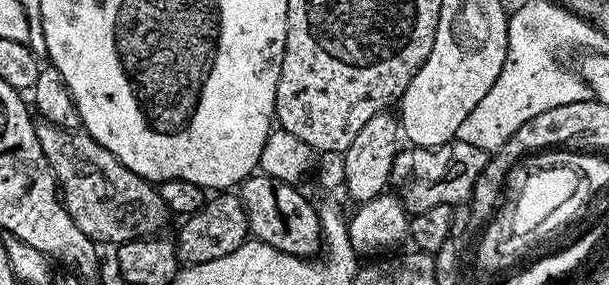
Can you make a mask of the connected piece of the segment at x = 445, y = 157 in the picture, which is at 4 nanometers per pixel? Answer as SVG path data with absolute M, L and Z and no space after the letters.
M459 141L434 148L411 145L405 148L397 150L394 157L390 187L404 204L404 210L412 215L421 215L426 209L434 209L434 205L471 200L474 181L478 181L478 173L482 173L489 157L489 152Z

